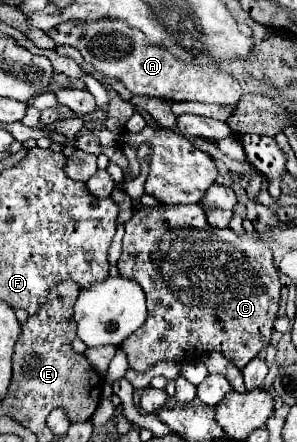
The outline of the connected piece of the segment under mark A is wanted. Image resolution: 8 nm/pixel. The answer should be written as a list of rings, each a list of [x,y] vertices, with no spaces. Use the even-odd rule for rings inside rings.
[[[71,20],[53,26],[47,32],[57,44],[75,46],[85,62],[93,64],[105,76],[121,80],[137,96],[157,96],[173,102],[193,100],[205,104],[235,106],[241,98],[241,84],[237,78],[219,66],[191,66],[177,60],[165,46],[149,44],[145,34],[137,28],[131,28],[125,20],[97,20],[83,22]]]

